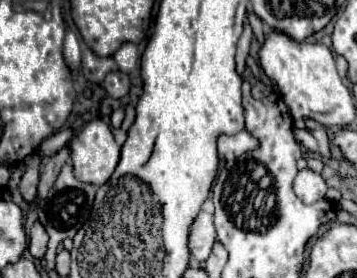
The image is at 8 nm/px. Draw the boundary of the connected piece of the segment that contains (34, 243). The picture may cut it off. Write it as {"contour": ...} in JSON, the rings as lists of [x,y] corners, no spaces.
{"contour":[[[35,221],[29,231],[29,253],[37,259],[43,259],[45,251],[47,251],[47,233],[45,233],[43,225],[39,221]]]}

